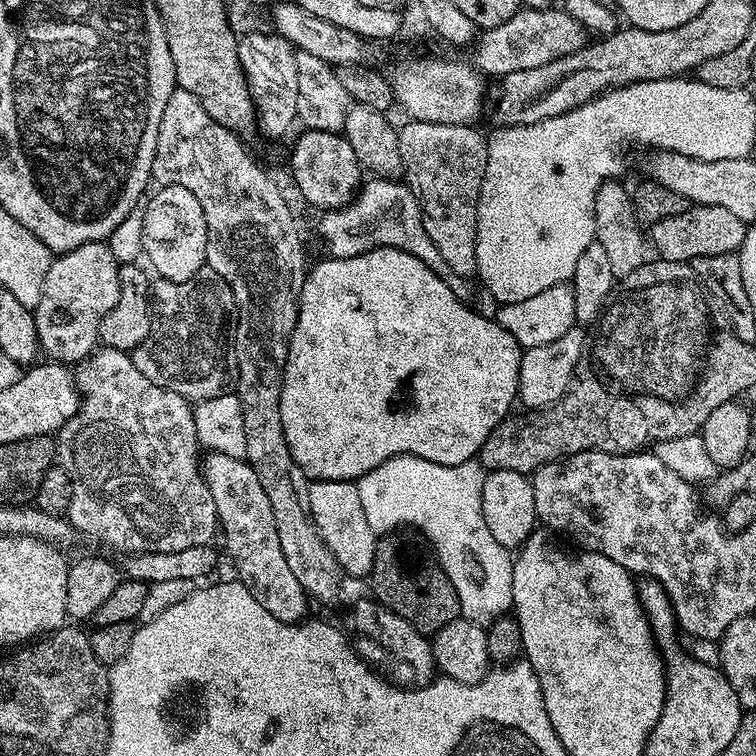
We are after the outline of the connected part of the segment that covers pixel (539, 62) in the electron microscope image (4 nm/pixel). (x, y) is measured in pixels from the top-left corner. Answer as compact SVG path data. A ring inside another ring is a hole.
M521 7L514 18L510 18L510 22L502 22L502 26L487 29L474 44L475 67L485 77L496 75L496 78L503 78L518 70L534 70L534 66L546 66L546 62L554 62L558 58L566 58L566 54L582 50L589 43L589 33L579 20L575 20L566 10L560 9L559 12L558 8Z

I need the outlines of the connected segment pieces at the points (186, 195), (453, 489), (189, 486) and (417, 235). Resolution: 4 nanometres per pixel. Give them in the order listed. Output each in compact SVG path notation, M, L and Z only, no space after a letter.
M165 184L155 189L157 192L152 197L147 197L143 205L146 210L146 218L142 218L142 256L152 263L151 271L159 279L170 282L186 282L186 278L194 278L200 268L206 264L206 246L208 245L208 227L206 226L206 214L202 214L202 202L186 186L174 186Z
M395 456L382 462L382 466L374 466L370 474L355 481L355 486L358 498L362 498L362 510L366 514L366 522L370 522L370 530L387 534L407 526L417 533L424 532L436 551L435 559L450 578L455 591L464 588L464 592L472 592L472 588L476 588L476 592L488 592L488 588L496 588L496 592L508 592L508 596L514 598L513 553L504 548L494 534L490 534L490 526L486 526L486 518L482 514L485 475L486 469L479 459L467 460L458 466L442 466L417 456Z
M97 347L96 351L87 360L80 361L75 365L74 375L76 387L80 389L82 403L80 409L62 426L58 433L58 452L62 457L62 466L70 474L72 479L72 497L70 498L70 510L67 521L77 533L85 532L112 548L117 548L120 554L131 554L133 552L169 552L170 550L186 550L189 546L202 546L212 544L214 535L218 532L218 521L216 518L216 507L214 498L210 498L210 490L204 481L202 471L202 449L200 439L194 430L194 418L192 417L193 405L182 399L177 392L169 388L158 386L134 366L131 355L122 350L113 348Z
M372 178L359 189L352 203L344 208L333 208L325 211L320 220L320 236L328 247L327 255L332 258L354 258L358 254L366 254L375 248L397 248L403 252L414 254L430 270L434 270L454 290L456 297L467 301L468 284L463 275L449 269L446 258L438 252L438 246L430 240L426 232L424 215L420 209L418 198L408 189L407 183L399 179L386 180Z

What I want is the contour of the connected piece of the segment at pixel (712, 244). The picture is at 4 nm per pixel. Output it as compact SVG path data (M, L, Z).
M697 204L690 206L682 214L674 214L662 222L651 225L650 240L661 257L665 260L683 260L691 262L714 254L739 253L746 238L749 225L742 218L730 214L722 206Z

